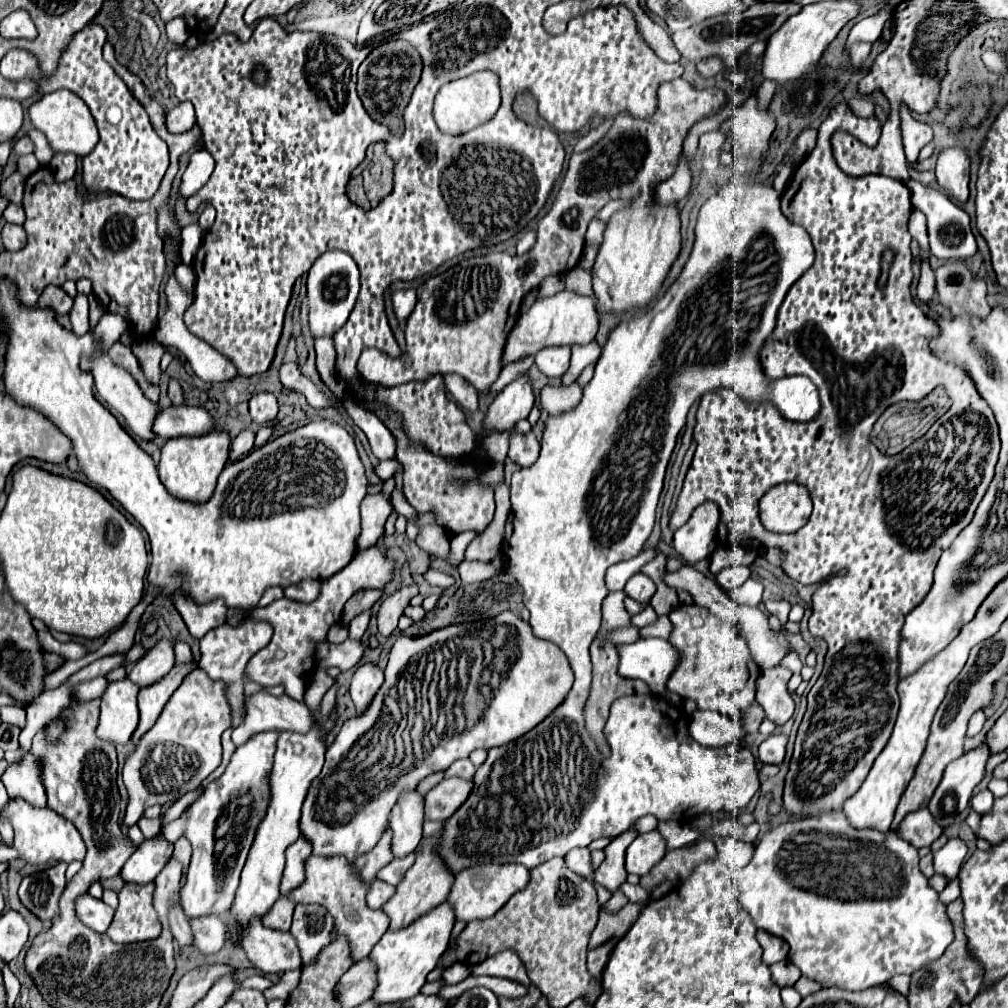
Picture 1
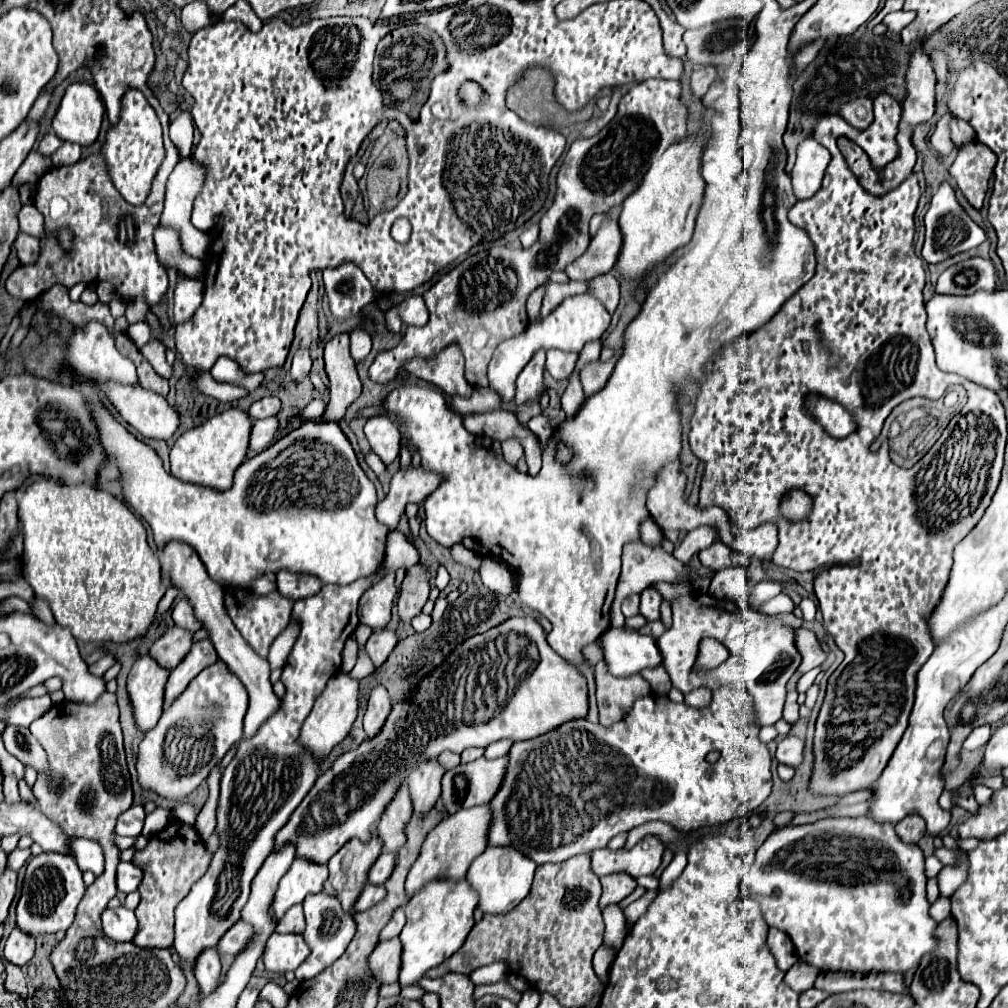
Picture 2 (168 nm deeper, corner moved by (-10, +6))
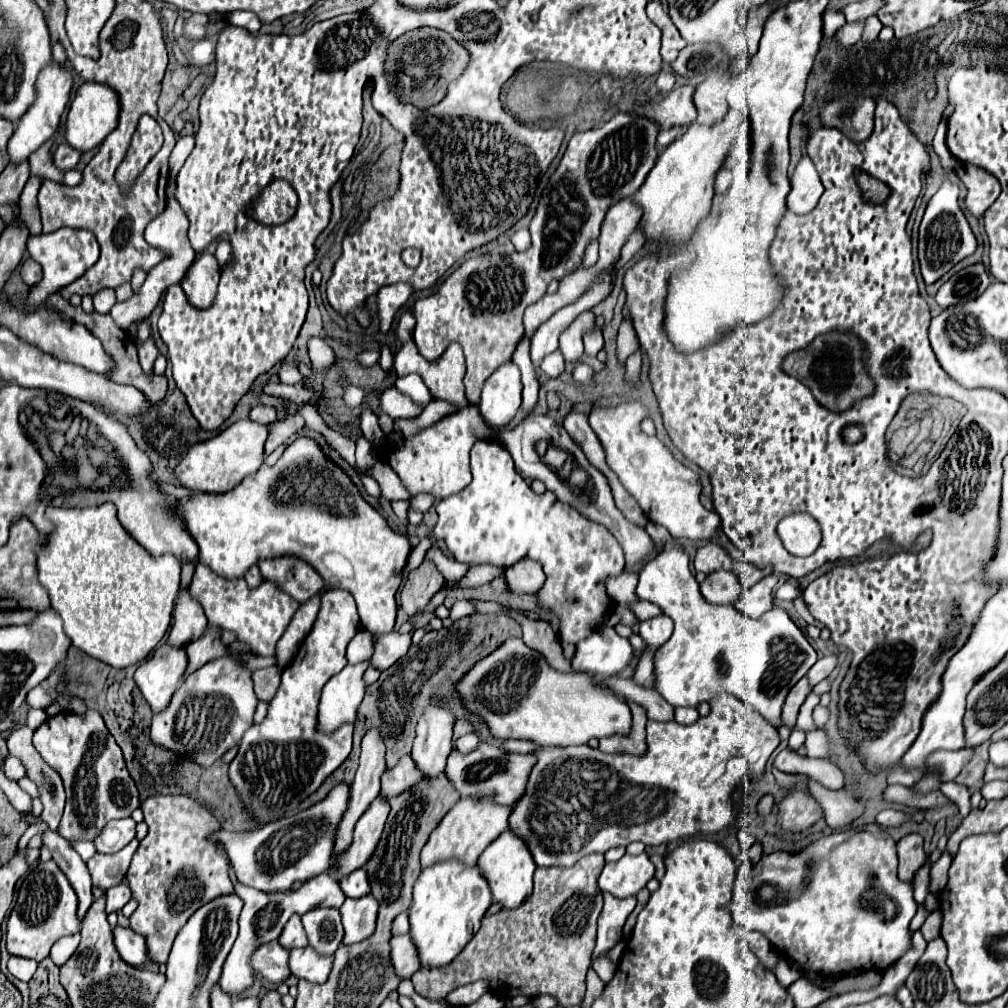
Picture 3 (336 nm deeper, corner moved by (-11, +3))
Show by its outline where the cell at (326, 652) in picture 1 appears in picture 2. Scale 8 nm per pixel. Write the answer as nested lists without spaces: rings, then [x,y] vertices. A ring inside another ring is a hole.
[[[382,629],[382,631],[374,631],[366,643],[366,651],[370,655],[370,659],[374,661],[376,667],[380,667],[388,655],[392,653],[392,649],[398,643],[398,635],[390,629]]]

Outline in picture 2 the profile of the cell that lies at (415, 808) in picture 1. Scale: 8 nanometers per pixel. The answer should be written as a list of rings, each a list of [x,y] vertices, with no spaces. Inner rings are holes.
[[[428,759],[418,763],[408,775],[408,787],[414,803],[414,813],[426,815],[440,797],[440,779],[444,775],[444,767],[438,759]]]

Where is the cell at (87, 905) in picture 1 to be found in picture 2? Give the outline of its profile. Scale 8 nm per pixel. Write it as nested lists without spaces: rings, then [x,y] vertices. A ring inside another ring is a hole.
[[[118,907],[118,909],[106,909],[102,913],[102,927],[108,939],[116,943],[130,943],[138,931],[138,921],[134,917],[134,911]]]

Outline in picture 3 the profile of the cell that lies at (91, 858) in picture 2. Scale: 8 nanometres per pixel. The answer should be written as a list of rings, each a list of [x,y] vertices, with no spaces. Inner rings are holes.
[[[131,840],[125,848],[121,848],[117,854],[111,856],[103,856],[103,854],[95,854],[93,858],[89,858],[87,868],[91,872],[93,878],[93,886],[107,890],[115,884],[119,884],[129,868],[129,862],[135,854],[135,850],[139,848],[139,840]]]

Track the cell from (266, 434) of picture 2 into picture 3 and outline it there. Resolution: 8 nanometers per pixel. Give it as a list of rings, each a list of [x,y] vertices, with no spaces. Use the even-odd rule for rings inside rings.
[[[287,416],[287,420],[275,420],[269,428],[269,438],[267,438],[267,444],[265,444],[265,456],[269,456],[279,444],[287,442],[295,432],[299,432],[301,428],[305,426],[303,418],[301,416]]]

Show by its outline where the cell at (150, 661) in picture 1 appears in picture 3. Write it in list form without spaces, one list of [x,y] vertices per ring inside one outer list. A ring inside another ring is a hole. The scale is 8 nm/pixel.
[[[183,590],[177,598],[173,624],[167,634],[167,644],[181,648],[189,642],[199,640],[199,636],[203,636],[205,630],[207,630],[207,618],[203,614],[203,608],[199,606],[197,600],[189,596],[187,590]]]

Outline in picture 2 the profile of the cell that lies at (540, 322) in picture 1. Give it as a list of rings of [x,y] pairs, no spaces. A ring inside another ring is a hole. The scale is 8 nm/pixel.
[[[586,293],[586,295],[568,297],[542,323],[528,325],[528,329],[524,329],[518,337],[506,339],[506,341],[502,341],[498,345],[498,349],[494,351],[494,357],[492,357],[490,365],[488,365],[488,383],[490,383],[490,389],[498,393],[502,403],[514,401],[516,377],[520,375],[520,371],[526,367],[526,363],[530,361],[530,357],[538,349],[560,349],[560,351],[580,353],[582,347],[588,341],[600,339],[602,333],[608,329],[608,325],[610,325],[610,313],[604,309],[604,305],[594,295]]]

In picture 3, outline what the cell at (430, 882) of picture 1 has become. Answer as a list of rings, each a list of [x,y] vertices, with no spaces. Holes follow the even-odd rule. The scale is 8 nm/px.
[[[461,798],[449,814],[439,822],[439,826],[431,832],[423,852],[421,852],[421,868],[437,864],[439,860],[459,860],[467,866],[475,866],[479,854],[501,834],[509,828],[509,806],[499,806],[489,800],[475,800],[475,798]]]

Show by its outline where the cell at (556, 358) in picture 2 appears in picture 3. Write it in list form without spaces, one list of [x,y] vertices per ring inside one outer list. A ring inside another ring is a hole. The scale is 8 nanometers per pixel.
[[[555,350],[553,354],[545,356],[541,362],[541,370],[549,376],[549,378],[559,378],[559,374],[565,370],[565,358],[561,356],[559,350]]]

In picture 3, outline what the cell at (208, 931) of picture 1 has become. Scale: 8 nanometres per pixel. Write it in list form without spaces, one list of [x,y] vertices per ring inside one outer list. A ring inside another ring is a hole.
[[[273,940],[273,942],[261,944],[251,954],[251,966],[263,978],[271,982],[283,982],[291,974],[287,968],[287,958],[289,958],[289,952],[277,940]]]

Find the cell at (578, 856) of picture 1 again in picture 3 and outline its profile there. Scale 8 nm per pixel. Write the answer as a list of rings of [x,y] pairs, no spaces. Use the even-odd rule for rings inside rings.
[[[645,852],[639,856],[625,854],[621,860],[605,864],[599,876],[599,888],[603,892],[611,892],[617,898],[635,896],[641,888],[645,888],[653,874],[655,866]]]

